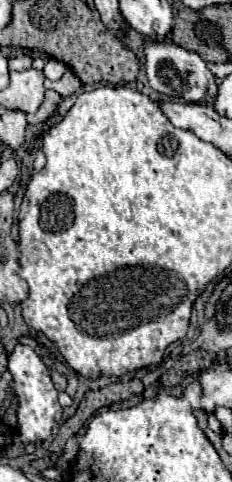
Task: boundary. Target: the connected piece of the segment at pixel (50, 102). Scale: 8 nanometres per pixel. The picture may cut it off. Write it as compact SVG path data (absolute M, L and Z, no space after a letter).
M46 91L46 97L44 97L44 103L40 105L40 109L36 111L36 113L30 113L28 115L28 121L30 123L42 123L42 121L46 121L54 111L56 111L56 107L62 103L62 95L60 93L56 93L56 91Z

